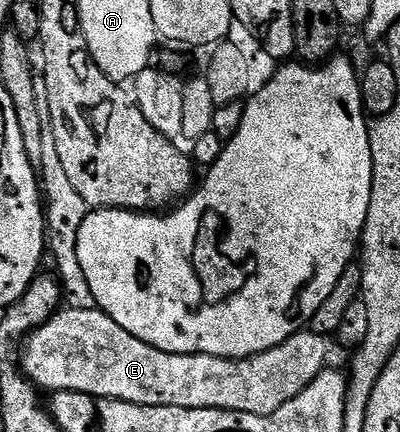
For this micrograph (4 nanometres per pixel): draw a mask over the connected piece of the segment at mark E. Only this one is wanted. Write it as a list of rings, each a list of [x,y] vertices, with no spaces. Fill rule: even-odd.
[[[67,307],[56,311],[55,316],[48,323],[41,325],[36,331],[32,331],[27,336],[25,340],[27,348],[24,351],[22,348],[21,351],[21,370],[36,388],[42,389],[44,387],[47,393],[76,391],[77,393],[89,393],[97,397],[109,397],[117,401],[129,401],[133,405],[157,405],[158,407],[176,407],[177,409],[229,409],[230,411],[240,411],[250,415],[272,415],[277,413],[277,409],[281,409],[281,405],[293,401],[293,397],[300,395],[328,366],[327,343],[329,343],[328,336],[319,335],[310,329],[304,329],[297,332],[293,337],[281,341],[281,345],[277,345],[265,353],[250,355],[247,359],[222,359],[216,355],[178,355],[177,353],[165,353],[161,349],[153,349],[153,345],[145,345],[145,341],[133,337],[133,333],[125,333],[125,329],[121,329],[121,325],[117,325],[117,321],[113,321],[113,317],[109,317],[103,311]]]

